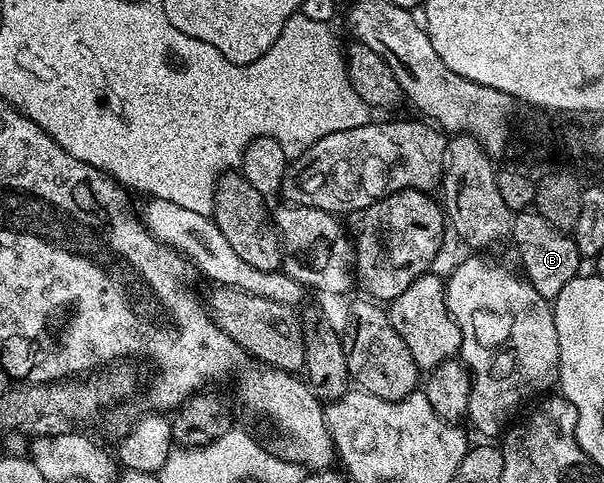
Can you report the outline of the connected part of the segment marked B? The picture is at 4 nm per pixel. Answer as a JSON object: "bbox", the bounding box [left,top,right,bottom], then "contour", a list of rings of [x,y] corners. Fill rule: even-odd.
{"bbox":[511,210,583,300],"contour":[[[536,210],[518,211],[514,214],[511,243],[517,246],[517,251],[521,254],[521,263],[525,266],[524,274],[528,281],[545,300],[557,299],[559,293],[563,293],[563,285],[577,278],[582,270],[583,260],[572,234],[551,225]]]}

